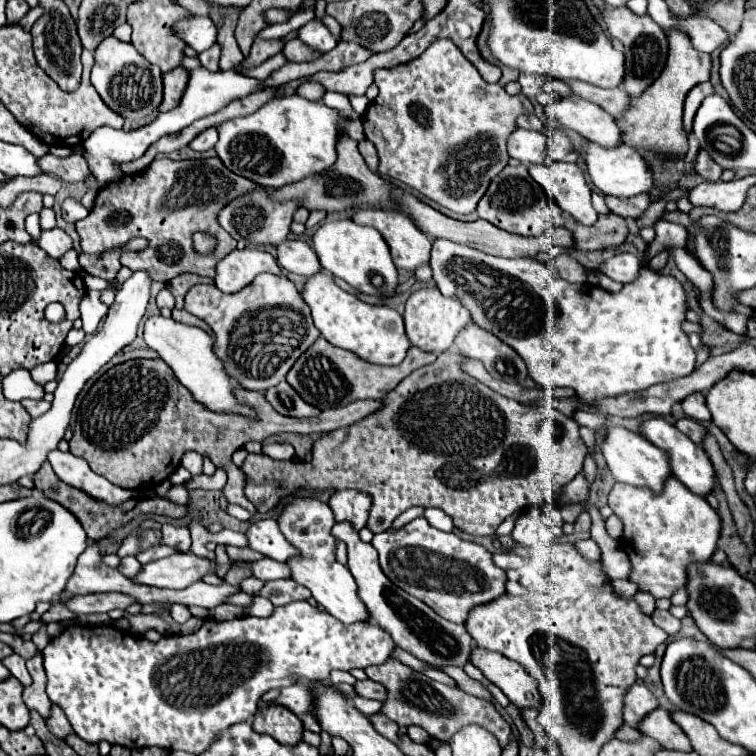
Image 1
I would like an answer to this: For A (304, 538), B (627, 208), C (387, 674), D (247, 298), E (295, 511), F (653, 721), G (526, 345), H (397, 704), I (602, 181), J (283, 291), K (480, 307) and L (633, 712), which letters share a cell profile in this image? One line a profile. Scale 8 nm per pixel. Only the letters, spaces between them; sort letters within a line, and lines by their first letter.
A E
B
C H
D J
F
G K
I
L

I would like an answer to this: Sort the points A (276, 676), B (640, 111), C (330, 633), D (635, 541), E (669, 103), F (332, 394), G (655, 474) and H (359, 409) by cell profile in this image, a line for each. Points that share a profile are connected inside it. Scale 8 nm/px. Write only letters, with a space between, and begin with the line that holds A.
A C
B E
D
F
G
H

